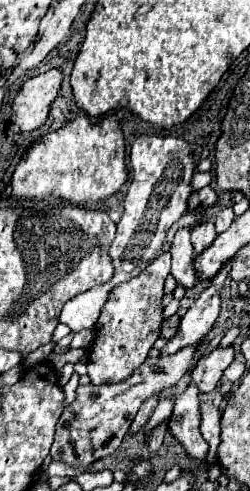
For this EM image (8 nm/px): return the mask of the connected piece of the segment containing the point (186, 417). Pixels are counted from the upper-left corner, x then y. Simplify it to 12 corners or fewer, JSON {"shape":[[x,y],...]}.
{"shape":[[191,382],[175,398],[169,420],[187,454],[207,460],[201,436],[199,388]]}

